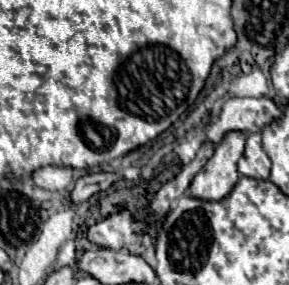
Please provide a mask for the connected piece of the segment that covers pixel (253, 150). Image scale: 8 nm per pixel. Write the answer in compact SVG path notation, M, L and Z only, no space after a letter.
M249 134L245 142L245 152L239 160L239 174L247 178L267 180L271 170L271 160L261 146L261 134Z

